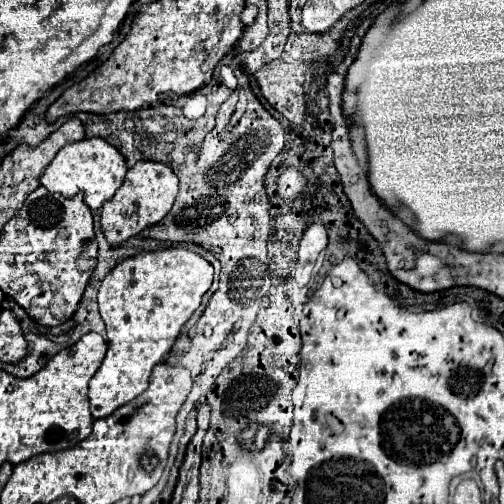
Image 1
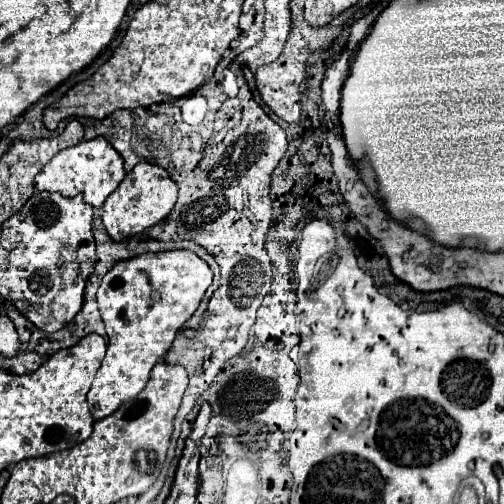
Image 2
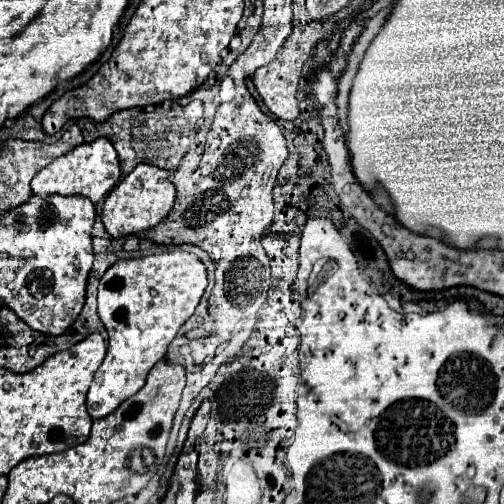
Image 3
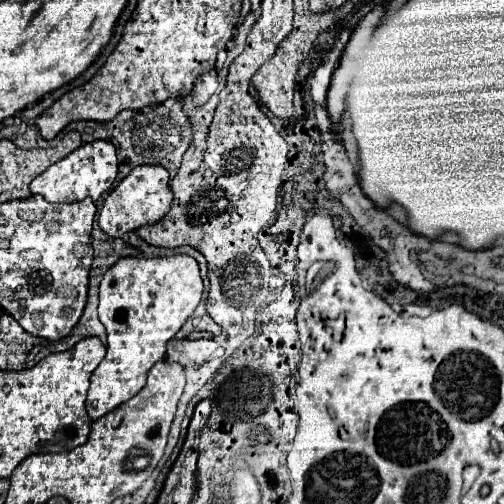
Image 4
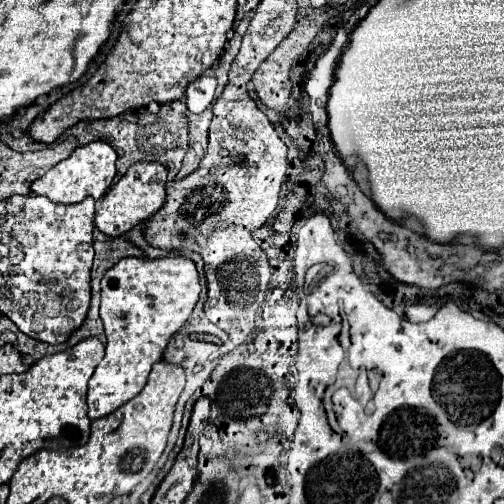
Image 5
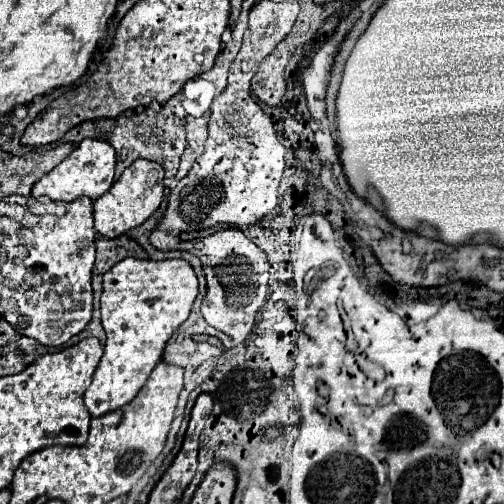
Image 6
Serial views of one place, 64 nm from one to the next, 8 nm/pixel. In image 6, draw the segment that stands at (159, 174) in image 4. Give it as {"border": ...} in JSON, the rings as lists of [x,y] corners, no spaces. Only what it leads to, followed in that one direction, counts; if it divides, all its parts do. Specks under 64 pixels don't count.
{"border":[[[136,160],[130,164],[120,180],[112,184],[112,188],[102,194],[98,200],[94,200],[94,222],[96,222],[96,232],[102,234],[104,238],[116,238],[124,232],[128,232],[134,226],[140,226],[146,222],[162,204],[164,196],[164,168],[158,162],[150,160]]]}

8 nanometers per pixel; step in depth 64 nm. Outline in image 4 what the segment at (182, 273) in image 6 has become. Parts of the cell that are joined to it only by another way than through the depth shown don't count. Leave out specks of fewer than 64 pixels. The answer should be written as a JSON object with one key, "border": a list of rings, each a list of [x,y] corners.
{"border":[[[186,254],[164,258],[120,258],[100,282],[100,322],[106,326],[108,352],[90,376],[86,410],[92,420],[118,408],[136,396],[148,370],[164,360],[168,340],[192,316],[202,298],[202,278],[198,262]]]}

